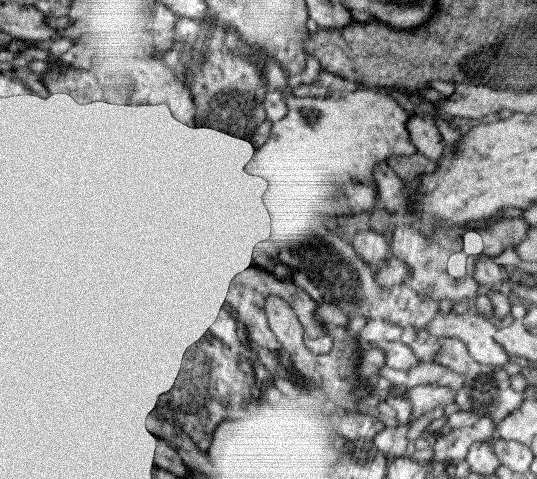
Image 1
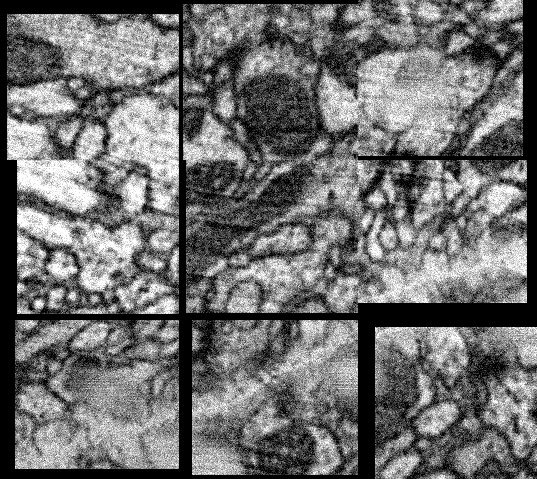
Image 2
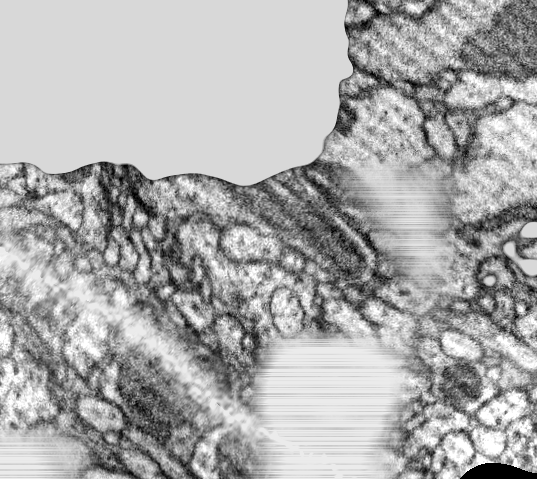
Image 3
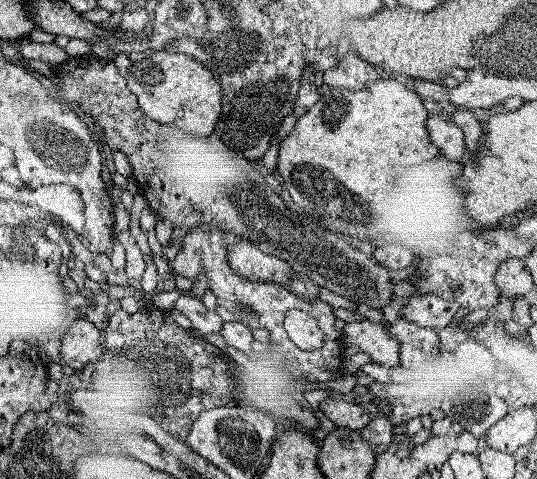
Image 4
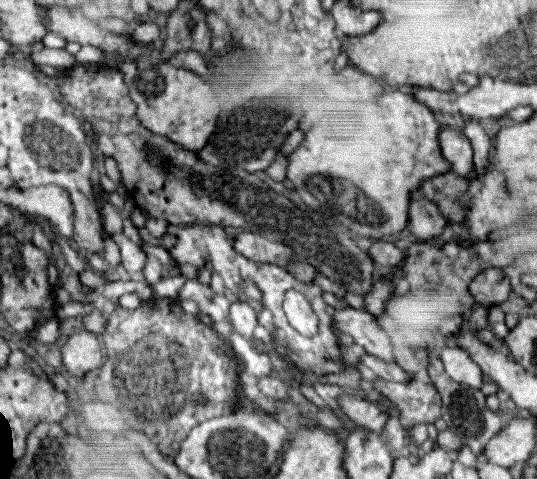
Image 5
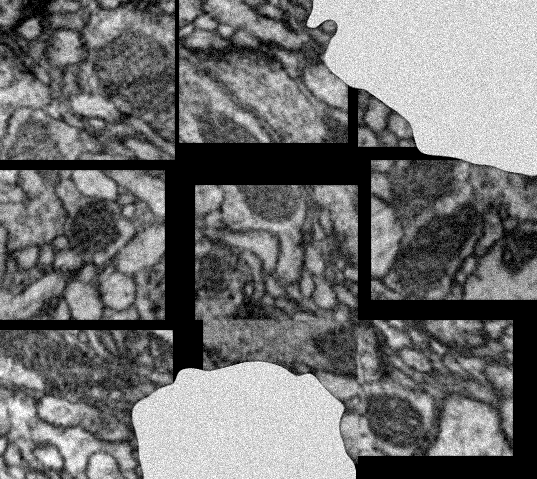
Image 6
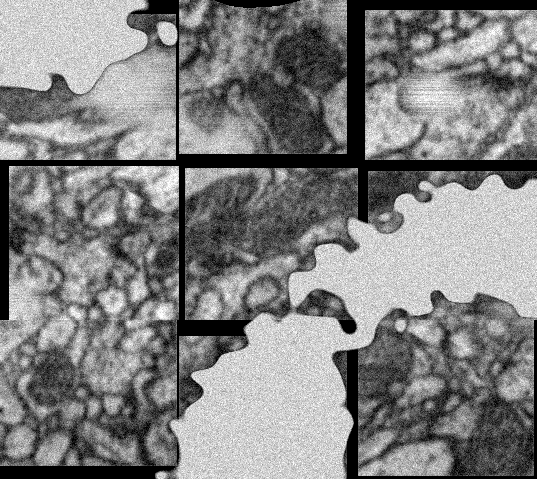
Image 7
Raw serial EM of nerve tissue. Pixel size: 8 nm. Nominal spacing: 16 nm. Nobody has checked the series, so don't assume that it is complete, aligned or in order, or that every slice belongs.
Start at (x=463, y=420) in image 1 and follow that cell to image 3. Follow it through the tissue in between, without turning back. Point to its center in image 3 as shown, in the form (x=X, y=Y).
(x=435, y=410)

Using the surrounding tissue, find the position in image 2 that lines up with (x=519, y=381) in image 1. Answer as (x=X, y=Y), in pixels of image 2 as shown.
(x=54, y=366)

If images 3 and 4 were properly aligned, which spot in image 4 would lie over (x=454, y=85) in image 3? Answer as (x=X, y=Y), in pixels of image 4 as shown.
(x=460, y=84)

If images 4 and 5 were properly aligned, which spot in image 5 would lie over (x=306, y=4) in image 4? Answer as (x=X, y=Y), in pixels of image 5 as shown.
(x=301, y=24)

